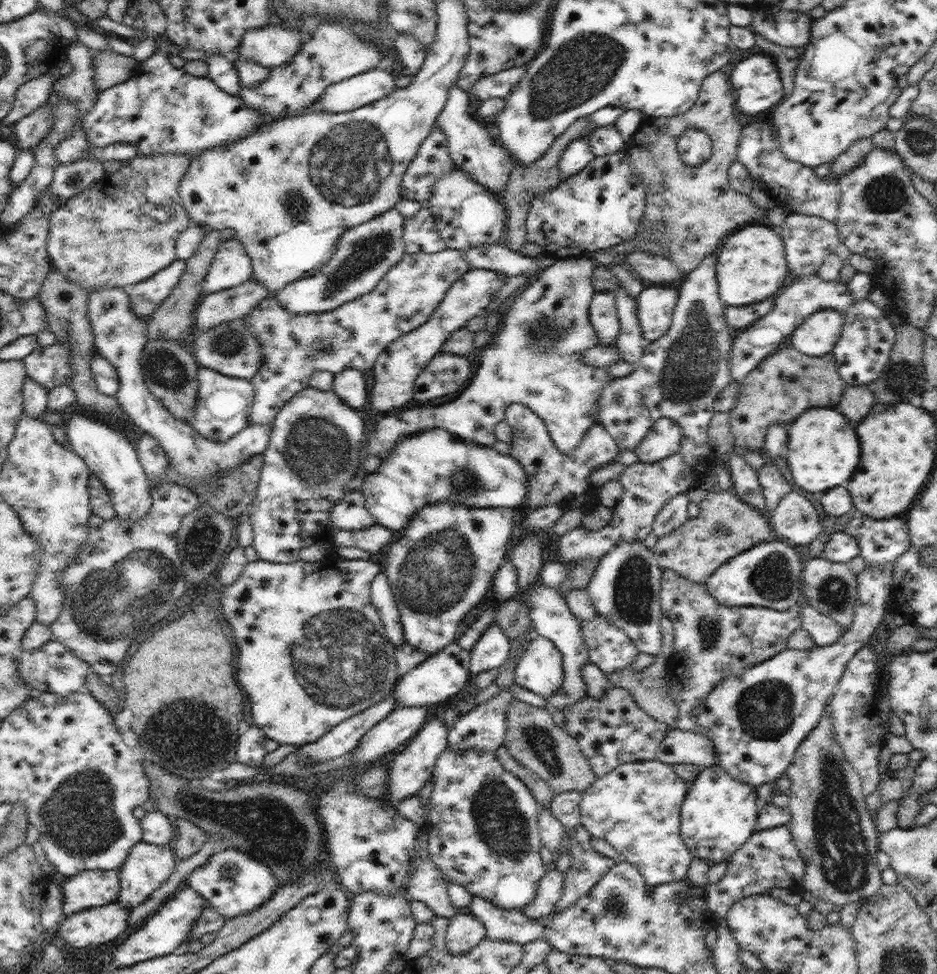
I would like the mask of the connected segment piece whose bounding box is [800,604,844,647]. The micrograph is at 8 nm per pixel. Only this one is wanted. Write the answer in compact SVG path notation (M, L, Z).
M812 605L801 606L800 621L801 628L814 640L817 647L830 647L843 636L841 627Z

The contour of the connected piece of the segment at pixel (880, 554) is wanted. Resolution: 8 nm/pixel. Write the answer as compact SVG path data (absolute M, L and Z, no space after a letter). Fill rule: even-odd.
M856 508L851 510L854 516L847 523L845 532L858 540L860 556L865 566L878 566L886 562L895 562L910 546L910 532L905 517L876 520L862 516Z

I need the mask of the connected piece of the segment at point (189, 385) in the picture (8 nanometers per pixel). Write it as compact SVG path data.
M156 338L148 340L140 354L140 365L142 365L142 377L146 379L152 394L167 408L167 410L178 420L188 423L195 414L198 404L198 366L194 355L186 352L176 340Z

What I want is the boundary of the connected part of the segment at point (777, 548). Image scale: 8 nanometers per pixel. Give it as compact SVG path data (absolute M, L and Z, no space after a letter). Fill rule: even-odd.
M762 542L721 564L706 582L707 591L724 606L759 606L786 611L802 597L804 562L784 542Z

